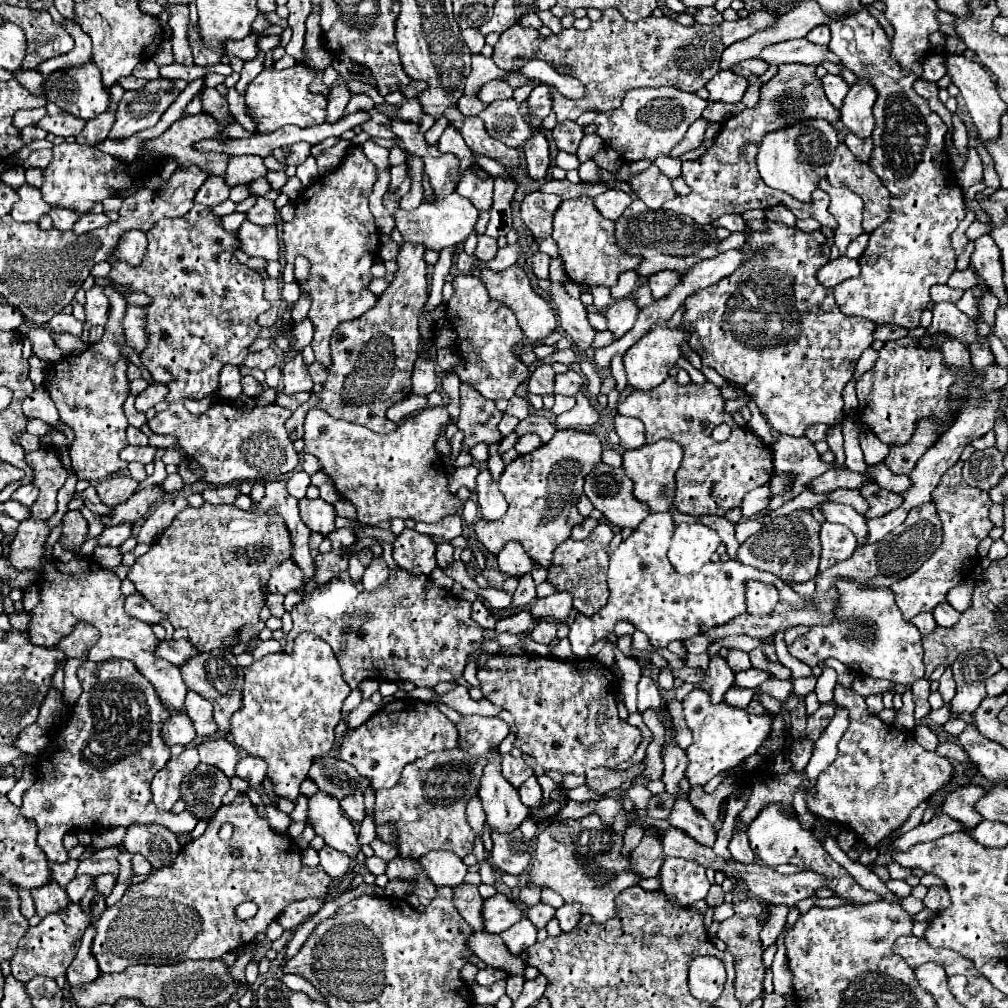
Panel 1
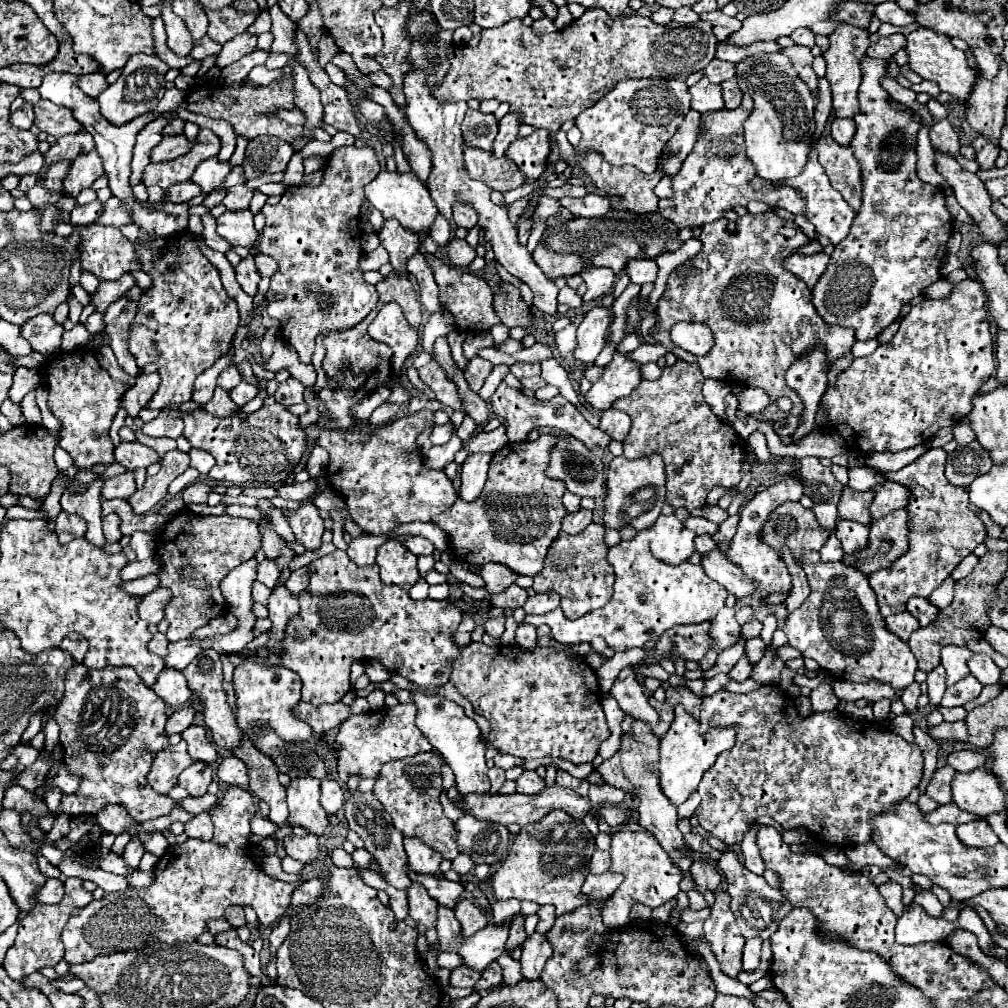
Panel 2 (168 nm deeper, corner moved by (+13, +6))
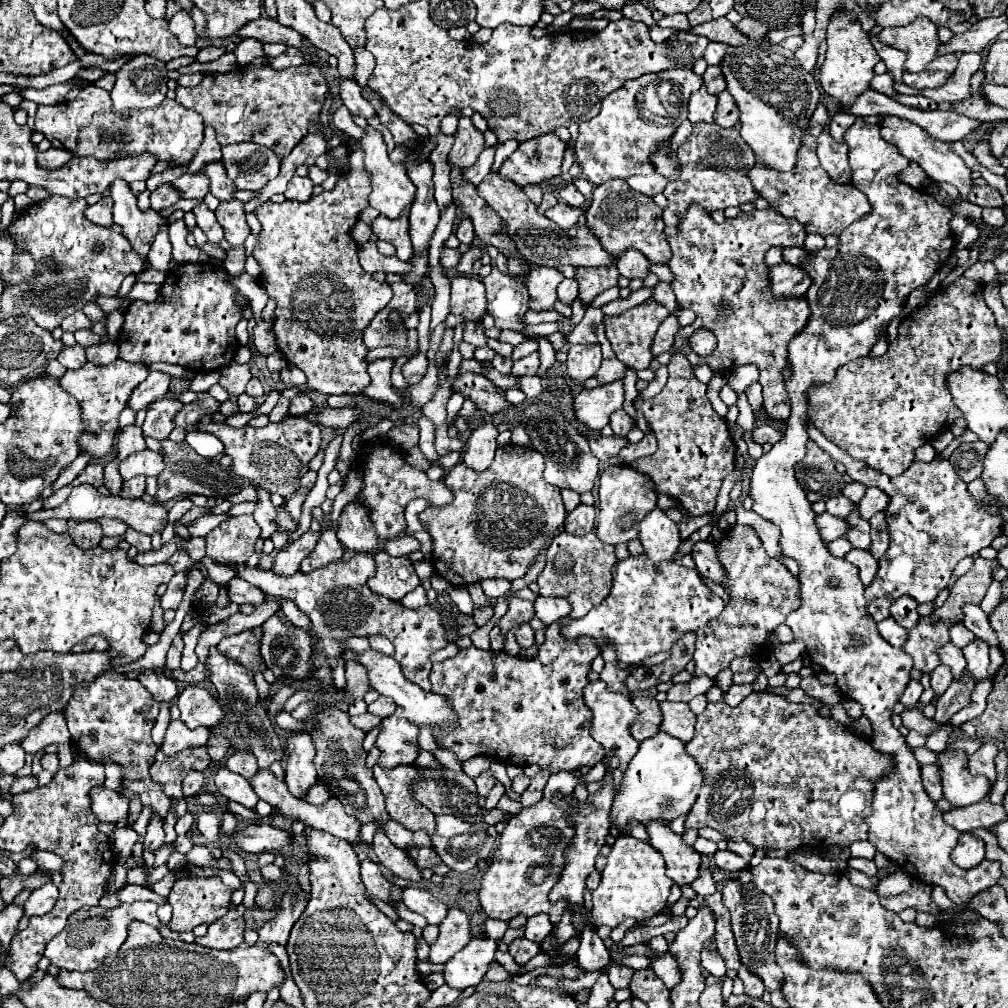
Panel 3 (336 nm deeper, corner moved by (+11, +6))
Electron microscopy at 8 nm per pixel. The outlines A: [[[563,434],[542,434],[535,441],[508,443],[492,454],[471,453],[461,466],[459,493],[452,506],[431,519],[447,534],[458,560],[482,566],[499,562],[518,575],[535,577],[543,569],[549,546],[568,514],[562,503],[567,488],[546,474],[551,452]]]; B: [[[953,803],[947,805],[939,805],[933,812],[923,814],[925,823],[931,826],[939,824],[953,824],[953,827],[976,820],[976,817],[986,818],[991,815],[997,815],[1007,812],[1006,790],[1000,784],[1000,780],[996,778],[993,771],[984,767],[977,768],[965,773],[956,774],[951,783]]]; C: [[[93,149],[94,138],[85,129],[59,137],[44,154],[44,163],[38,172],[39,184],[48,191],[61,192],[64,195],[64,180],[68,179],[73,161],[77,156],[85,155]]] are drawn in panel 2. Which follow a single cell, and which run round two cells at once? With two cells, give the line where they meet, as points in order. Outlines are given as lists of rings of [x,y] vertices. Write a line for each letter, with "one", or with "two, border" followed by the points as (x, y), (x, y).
A: two, border (492, 455), (484, 488), (479, 497), (473, 501), (466, 501), (458, 497)
B: two, border (953, 803), (965, 810), (976, 816)
C: two, border (72, 161), (65, 158), (54, 160), (39, 178)

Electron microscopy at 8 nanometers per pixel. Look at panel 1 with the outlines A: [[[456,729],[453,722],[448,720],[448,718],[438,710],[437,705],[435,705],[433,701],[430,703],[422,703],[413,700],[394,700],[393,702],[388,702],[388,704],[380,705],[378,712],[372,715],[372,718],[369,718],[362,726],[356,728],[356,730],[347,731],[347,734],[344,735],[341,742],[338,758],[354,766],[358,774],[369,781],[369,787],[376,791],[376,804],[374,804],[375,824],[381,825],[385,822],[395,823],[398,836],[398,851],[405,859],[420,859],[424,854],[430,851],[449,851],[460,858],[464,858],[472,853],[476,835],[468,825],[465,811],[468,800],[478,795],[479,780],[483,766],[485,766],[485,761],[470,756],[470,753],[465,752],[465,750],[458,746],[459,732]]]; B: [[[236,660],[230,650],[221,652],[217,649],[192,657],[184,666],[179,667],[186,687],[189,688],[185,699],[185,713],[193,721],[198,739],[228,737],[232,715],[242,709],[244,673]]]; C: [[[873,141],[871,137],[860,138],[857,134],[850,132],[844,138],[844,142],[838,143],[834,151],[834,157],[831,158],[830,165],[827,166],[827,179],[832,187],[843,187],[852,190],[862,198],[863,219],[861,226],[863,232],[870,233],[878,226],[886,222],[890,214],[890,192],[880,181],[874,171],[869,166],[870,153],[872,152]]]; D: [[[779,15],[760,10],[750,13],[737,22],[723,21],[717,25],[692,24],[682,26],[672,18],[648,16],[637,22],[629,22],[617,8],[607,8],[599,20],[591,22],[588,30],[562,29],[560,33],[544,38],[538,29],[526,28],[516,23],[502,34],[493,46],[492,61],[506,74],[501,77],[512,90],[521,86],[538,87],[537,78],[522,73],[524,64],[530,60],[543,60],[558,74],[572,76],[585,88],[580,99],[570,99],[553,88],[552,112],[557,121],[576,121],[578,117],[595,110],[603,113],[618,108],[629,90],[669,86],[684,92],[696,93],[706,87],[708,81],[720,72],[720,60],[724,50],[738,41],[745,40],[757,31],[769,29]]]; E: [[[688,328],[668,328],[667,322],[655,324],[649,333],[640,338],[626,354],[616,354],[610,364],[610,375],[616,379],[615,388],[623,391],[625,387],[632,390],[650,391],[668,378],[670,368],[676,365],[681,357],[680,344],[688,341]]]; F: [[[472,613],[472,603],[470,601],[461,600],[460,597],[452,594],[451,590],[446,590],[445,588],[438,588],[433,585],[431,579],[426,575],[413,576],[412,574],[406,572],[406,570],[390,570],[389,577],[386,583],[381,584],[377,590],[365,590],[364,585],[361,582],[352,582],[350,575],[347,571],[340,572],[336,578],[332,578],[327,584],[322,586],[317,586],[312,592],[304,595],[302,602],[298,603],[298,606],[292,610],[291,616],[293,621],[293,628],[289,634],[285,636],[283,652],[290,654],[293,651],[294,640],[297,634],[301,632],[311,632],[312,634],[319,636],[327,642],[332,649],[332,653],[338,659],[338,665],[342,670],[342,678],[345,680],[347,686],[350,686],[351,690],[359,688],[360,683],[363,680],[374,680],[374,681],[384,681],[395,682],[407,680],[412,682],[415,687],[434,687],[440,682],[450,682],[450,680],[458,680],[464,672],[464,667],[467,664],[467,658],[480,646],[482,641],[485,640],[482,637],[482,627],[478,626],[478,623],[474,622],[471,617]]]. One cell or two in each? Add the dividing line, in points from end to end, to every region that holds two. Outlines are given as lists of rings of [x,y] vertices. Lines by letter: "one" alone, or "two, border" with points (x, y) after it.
A: two, border (457, 746), (427, 753), (408, 763), (392, 787), (376, 791)
B: two, border (189, 689), (199, 693), (212, 706), (212, 716), (217, 726), (216, 732), (218, 735)
C: two, border (844, 142), (856, 157), (868, 162)
D: one
E: two, border (623, 355), (622, 363), (626, 386)
F: one

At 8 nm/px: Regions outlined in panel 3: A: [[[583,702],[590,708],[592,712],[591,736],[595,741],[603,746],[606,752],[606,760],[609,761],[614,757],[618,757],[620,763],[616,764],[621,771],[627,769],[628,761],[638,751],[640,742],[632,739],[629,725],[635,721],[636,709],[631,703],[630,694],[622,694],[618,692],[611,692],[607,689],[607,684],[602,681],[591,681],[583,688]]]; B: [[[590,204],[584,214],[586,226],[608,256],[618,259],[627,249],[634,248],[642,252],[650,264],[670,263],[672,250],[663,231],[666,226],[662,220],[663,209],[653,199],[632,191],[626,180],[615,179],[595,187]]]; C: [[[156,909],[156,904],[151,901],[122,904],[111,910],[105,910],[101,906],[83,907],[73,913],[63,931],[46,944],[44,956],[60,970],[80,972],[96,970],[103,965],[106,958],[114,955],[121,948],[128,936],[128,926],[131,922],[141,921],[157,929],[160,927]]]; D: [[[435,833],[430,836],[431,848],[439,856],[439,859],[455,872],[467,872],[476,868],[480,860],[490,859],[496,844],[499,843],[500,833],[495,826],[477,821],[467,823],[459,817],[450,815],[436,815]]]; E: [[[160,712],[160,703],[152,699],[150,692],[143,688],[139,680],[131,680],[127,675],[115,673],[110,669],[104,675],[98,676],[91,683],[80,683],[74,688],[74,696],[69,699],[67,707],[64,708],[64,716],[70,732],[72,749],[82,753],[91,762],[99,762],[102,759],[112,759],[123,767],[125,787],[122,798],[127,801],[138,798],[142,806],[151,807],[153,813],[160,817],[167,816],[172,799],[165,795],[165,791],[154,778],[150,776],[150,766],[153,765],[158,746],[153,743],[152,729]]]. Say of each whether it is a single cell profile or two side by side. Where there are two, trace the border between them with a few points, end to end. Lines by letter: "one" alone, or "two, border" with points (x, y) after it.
A: one
B: one
C: one
D: one
E: one

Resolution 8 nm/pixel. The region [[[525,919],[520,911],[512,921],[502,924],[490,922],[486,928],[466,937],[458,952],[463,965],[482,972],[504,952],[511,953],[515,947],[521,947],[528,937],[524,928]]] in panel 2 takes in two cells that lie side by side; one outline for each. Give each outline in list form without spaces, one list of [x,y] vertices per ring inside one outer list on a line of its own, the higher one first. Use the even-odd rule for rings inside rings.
[[[520,912],[514,915],[512,921],[510,921],[509,936],[506,943],[507,953],[511,953],[515,947],[521,947],[525,943],[527,933],[524,928],[525,915]]]
[[[510,921],[502,924],[490,922],[486,928],[466,937],[458,952],[463,965],[475,968],[478,972],[488,968],[489,964],[506,952],[509,930]]]

